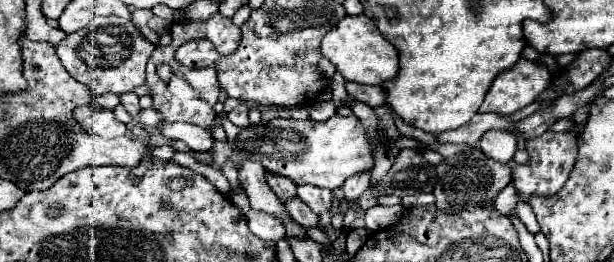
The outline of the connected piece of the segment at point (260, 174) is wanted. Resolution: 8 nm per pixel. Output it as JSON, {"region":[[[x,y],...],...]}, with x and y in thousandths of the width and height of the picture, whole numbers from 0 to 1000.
{"region":[[[401,615],[401,630],[394,630],[388,676],[391,676],[391,698],[394,698],[414,805],[427,805],[427,813],[436,813],[436,821],[446,821],[450,836],[456,836],[466,866],[469,905],[485,905],[485,912],[502,905],[495,866],[485,859],[472,828],[472,813],[466,805],[459,767],[453,767],[450,737],[436,714],[427,630],[420,630],[417,615]]]}

